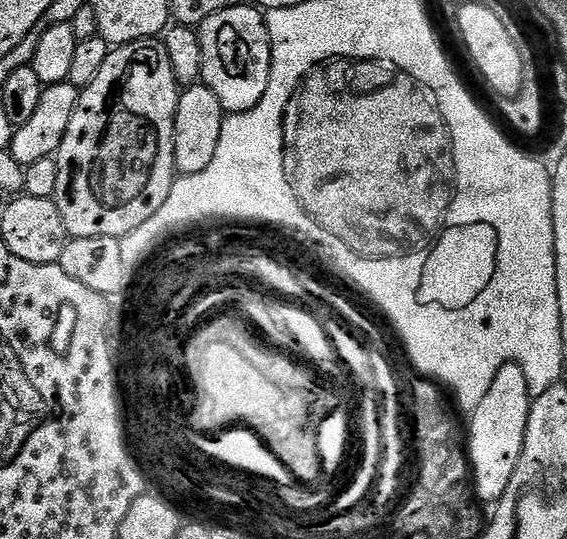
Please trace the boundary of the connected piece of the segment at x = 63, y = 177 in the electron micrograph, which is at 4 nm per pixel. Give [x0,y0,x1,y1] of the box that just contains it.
[52,39,179,239]

